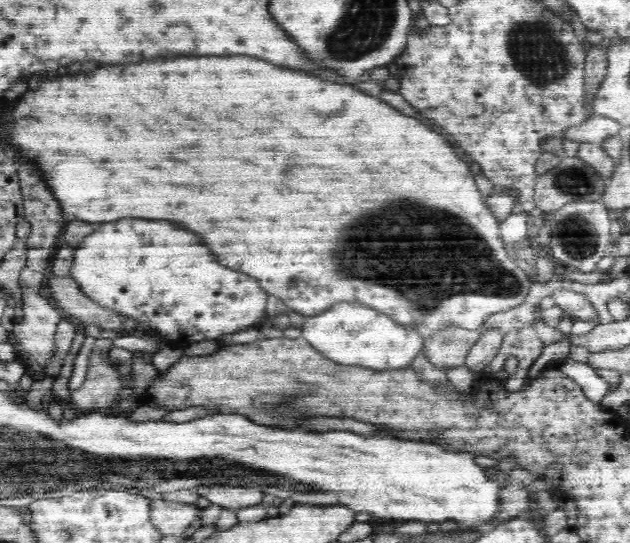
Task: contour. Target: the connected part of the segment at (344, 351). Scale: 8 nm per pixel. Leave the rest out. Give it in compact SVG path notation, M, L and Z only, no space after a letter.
M341 301L335 305L327 305L322 313L305 318L302 336L315 349L323 351L333 361L343 361L349 365L367 365L373 369L395 369L409 365L417 351L424 349L421 333L411 325L401 325L389 315L365 305L365 303L349 303Z

